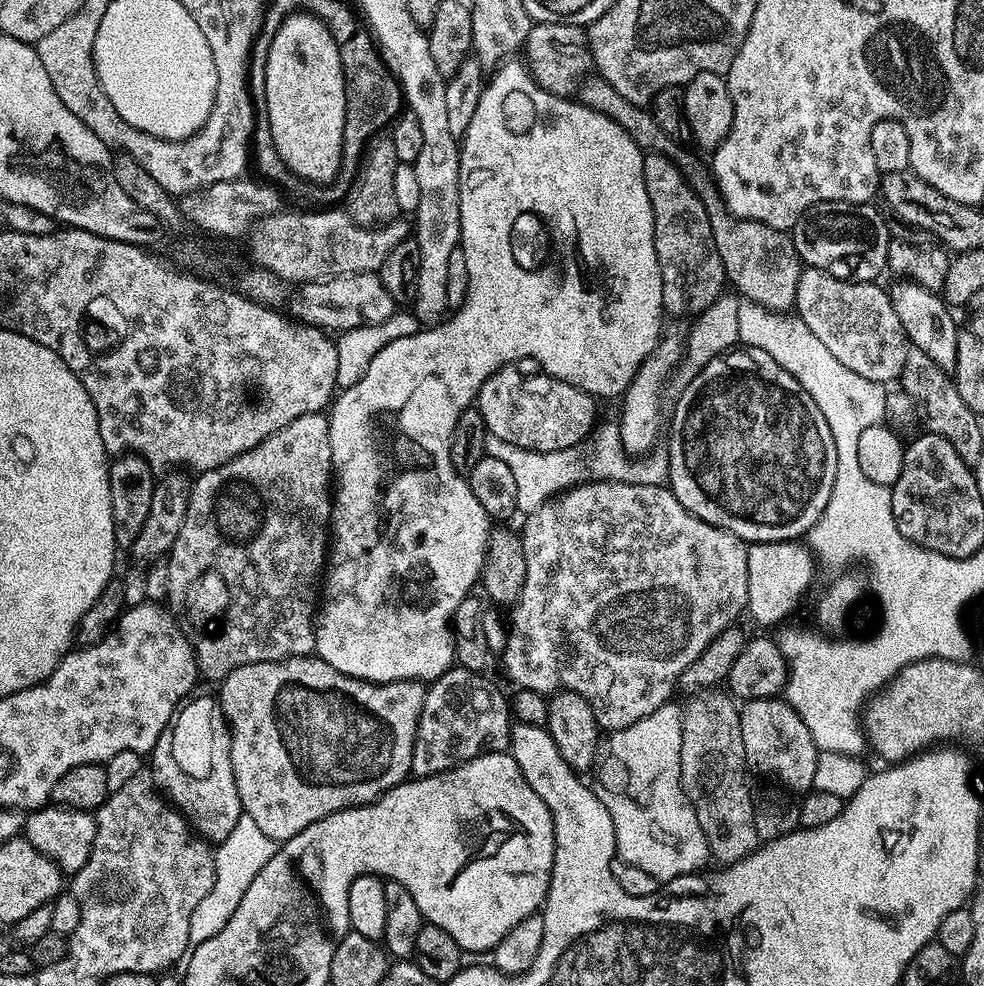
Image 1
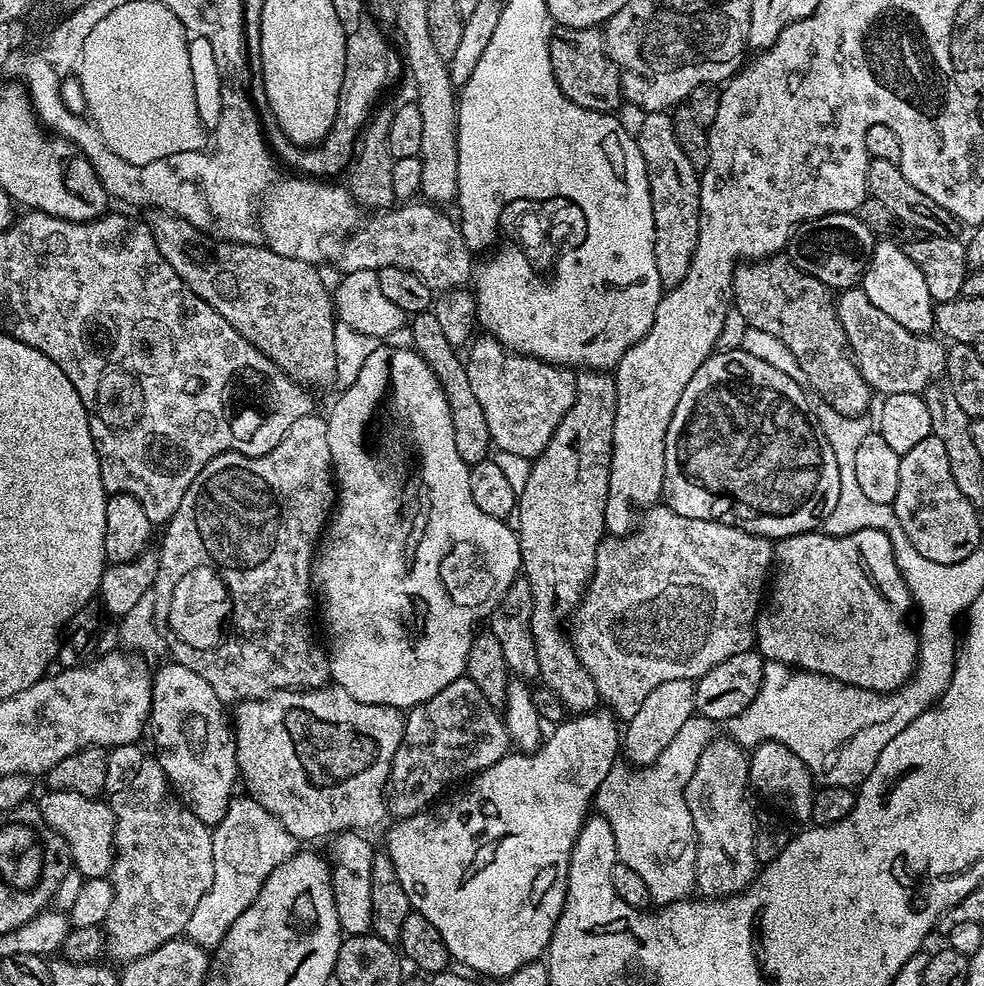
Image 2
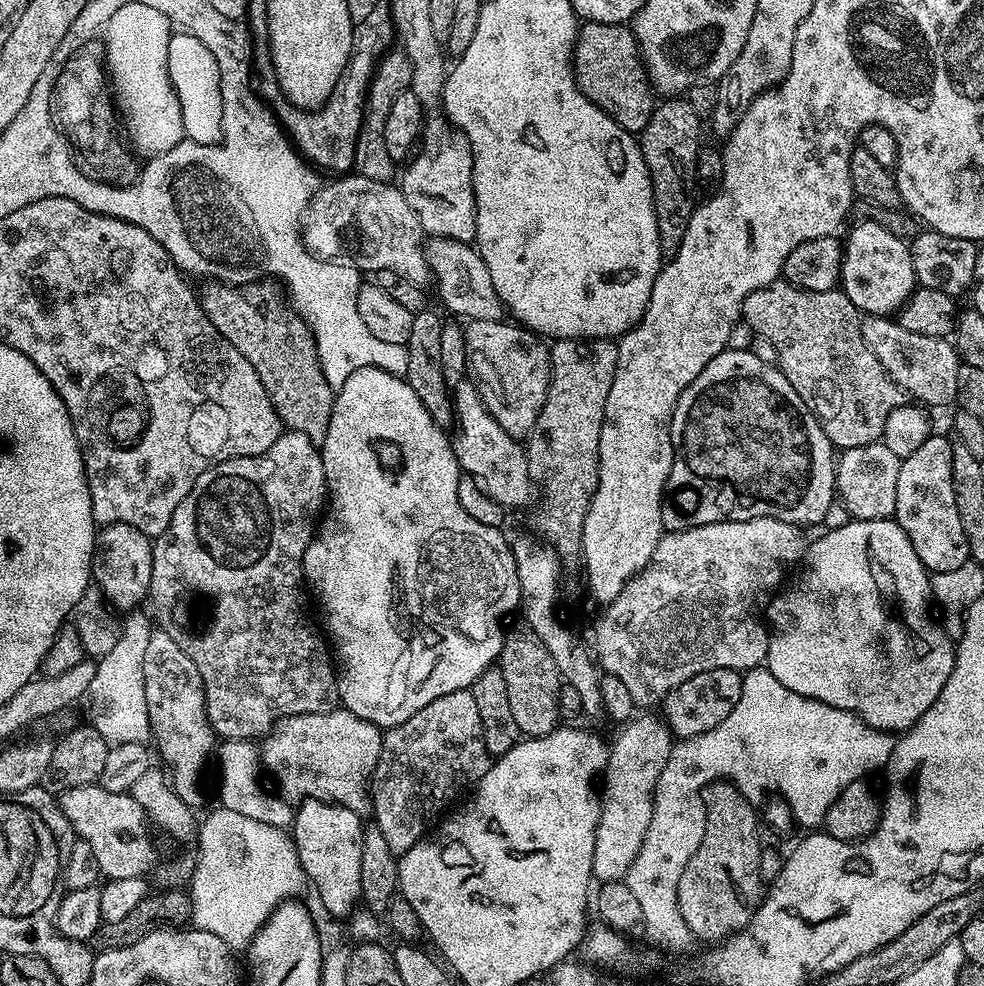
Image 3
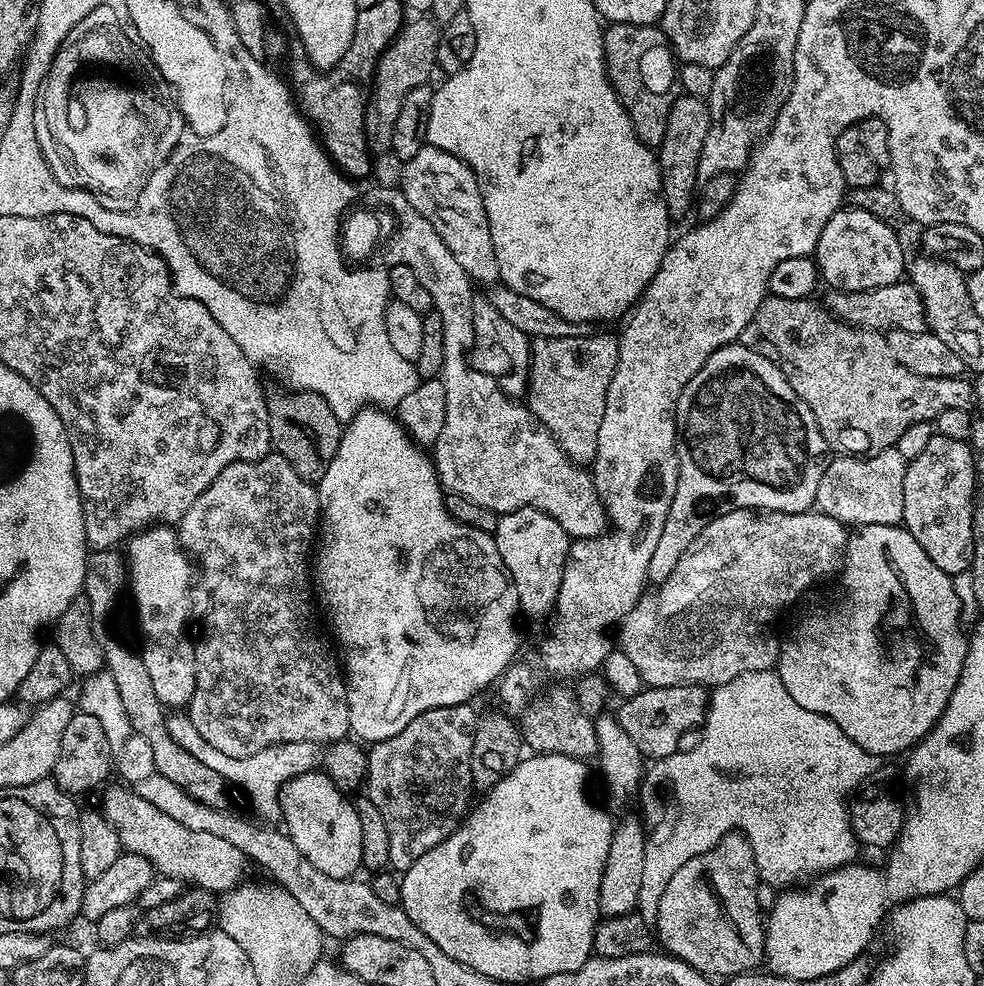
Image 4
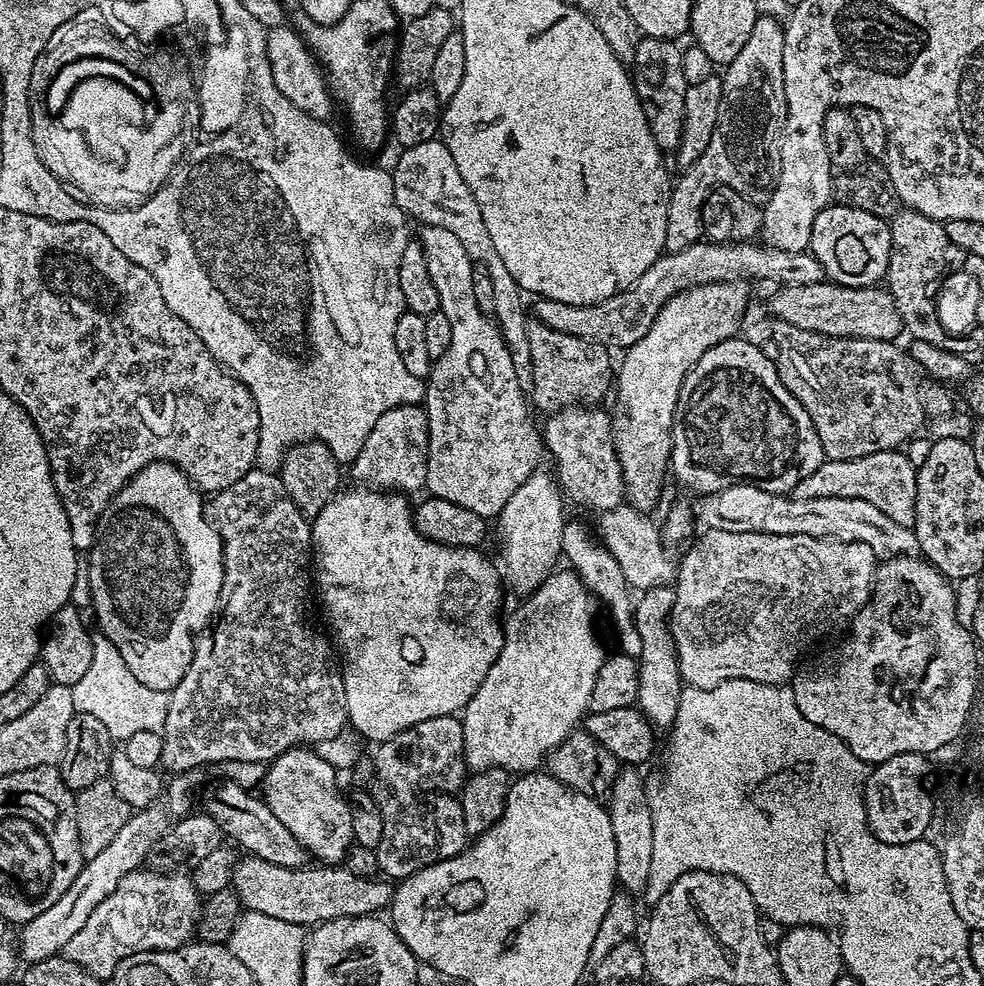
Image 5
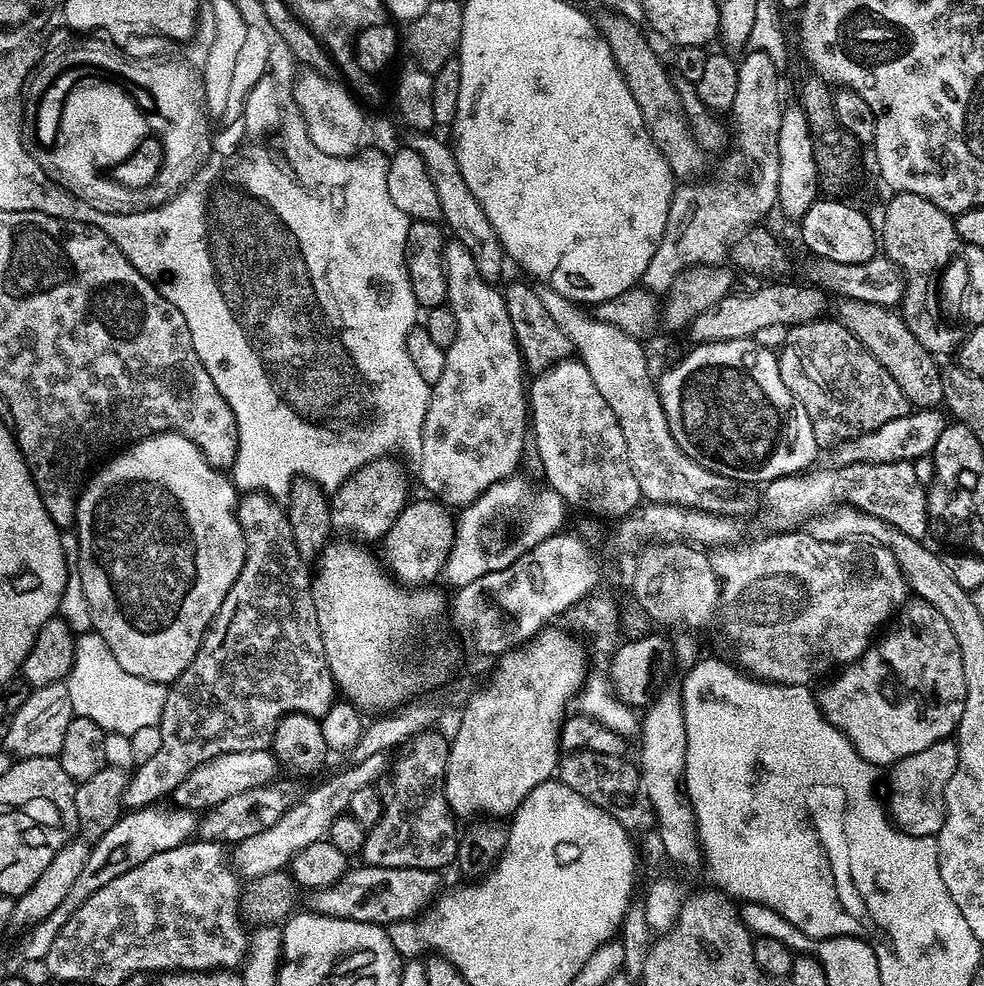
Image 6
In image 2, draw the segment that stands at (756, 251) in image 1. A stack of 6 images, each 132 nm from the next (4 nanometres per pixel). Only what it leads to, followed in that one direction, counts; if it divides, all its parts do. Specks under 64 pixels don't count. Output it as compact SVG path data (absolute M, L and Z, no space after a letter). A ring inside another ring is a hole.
M784 254L744 262L737 267L732 279L732 299L735 311L746 318L749 328L774 334L774 338L798 358L804 380L812 383L811 391L816 391L823 403L830 404L843 416L865 415L874 390L866 378L862 378L856 361L852 359L833 297L818 278L794 266Z

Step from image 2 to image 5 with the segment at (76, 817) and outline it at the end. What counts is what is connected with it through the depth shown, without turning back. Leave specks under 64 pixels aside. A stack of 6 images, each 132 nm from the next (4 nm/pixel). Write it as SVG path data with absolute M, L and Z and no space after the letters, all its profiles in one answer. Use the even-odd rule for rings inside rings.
M245 855L236 861L230 887L247 911L270 914L270 918L305 926L325 924L334 918L380 914L391 905L394 888L387 879L359 876L346 866L312 867L274 866L274 862Z

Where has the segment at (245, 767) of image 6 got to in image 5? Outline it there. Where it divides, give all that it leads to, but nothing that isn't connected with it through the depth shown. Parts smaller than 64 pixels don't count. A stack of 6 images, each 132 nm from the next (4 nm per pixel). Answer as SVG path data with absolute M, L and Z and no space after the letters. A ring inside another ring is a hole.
M200 770L175 773L169 779L172 780L169 784L167 781L161 802L154 803L149 808L133 811L126 826L118 830L117 836L100 853L94 854L94 858L84 861L78 878L74 878L70 890L66 890L66 894L62 894L62 898L58 898L58 902L54 902L50 910L42 910L38 918L23 924L19 929L18 956L25 965L42 962L42 958L59 956L63 953L66 942L70 942L70 938L74 938L74 934L78 934L78 930L86 926L86 918L90 918L96 907L106 902L106 898L114 894L114 890L118 890L118 882L122 882L126 874L137 871L147 861L154 842L158 842L158 838L168 833L177 818L189 815L191 808L188 807L191 806L196 791L197 796L201 791L200 783L204 780L204 774Z

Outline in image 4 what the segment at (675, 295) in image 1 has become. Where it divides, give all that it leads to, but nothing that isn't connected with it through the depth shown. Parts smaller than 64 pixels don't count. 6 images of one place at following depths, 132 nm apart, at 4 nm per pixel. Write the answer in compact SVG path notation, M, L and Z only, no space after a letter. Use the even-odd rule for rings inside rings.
M677 95L670 118L666 118L666 138L662 138L658 149L658 159L662 169L662 190L669 217L684 216L691 213L698 195L696 167L702 154L702 142L706 142L706 134L710 130L710 110L707 100L699 100L693 96Z

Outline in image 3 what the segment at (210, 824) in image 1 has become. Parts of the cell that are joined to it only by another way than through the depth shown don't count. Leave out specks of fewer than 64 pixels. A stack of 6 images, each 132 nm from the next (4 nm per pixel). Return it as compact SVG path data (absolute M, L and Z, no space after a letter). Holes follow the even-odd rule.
M163 630L153 631L147 645L143 673L154 748L156 744L178 798L182 798L182 802L186 802L189 808L199 809L199 804L204 800L204 792L200 789L200 776L196 772L207 766L208 755L213 755L218 740L206 714L202 674L198 674L198 666L190 662L186 650L182 650L182 646L178 646L178 642L174 642L174 638L170 638L170 634Z

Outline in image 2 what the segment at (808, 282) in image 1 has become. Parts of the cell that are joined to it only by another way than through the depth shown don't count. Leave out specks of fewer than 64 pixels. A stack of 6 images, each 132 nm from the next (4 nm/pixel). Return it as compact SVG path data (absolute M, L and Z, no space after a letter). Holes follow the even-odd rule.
M863 287L843 289L835 297L834 307L838 322L842 322L852 359L856 361L862 378L866 378L868 385L877 393L884 396L920 394L933 380L944 376L945 345L939 339L931 340L931 335L908 332L906 326L898 326L894 318L882 314L882 310L866 298Z

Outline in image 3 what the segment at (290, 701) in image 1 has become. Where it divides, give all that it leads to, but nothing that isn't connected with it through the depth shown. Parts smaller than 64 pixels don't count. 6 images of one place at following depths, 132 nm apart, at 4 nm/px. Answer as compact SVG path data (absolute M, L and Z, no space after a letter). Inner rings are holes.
M337 706L331 712L287 716L285 720L278 720L272 731L263 737L259 753L267 775L269 772L276 779L276 784L280 787L279 795L285 800L321 800L327 804L337 804L346 810L368 814L372 811L370 781L374 766L378 762L381 739L381 729L376 725L350 714L342 706Z

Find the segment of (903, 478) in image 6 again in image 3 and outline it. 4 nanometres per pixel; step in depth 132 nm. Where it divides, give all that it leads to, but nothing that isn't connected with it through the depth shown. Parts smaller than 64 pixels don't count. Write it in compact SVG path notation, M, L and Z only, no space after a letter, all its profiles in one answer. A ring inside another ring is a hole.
M883 442L845 448L836 460L836 496L854 520L887 520L895 517L898 470L901 459Z

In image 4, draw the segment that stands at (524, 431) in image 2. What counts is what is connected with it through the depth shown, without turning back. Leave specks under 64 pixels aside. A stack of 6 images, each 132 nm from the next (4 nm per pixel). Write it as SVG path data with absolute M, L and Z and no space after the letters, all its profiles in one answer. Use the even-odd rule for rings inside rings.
M483 295L473 298L474 342L470 363L474 370L494 378L507 396L520 398L528 391L528 367L532 361L532 340L517 330Z

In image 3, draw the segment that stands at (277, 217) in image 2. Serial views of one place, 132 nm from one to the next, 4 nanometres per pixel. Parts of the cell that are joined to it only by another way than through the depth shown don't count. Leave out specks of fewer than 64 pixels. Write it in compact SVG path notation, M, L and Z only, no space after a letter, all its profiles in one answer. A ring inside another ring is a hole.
M344 174L339 178L332 178L323 186L316 189L312 200L308 204L308 210L304 213L302 221L302 239L309 252L322 260L335 261L335 256L344 252L344 243L348 235L353 232L360 239L360 264L358 268L361 273L374 274L378 270L393 268L400 276L404 276L410 282L425 285L431 277L428 266L426 250L424 247L425 235L421 223L418 222L418 214L410 210L410 202L400 193L395 183L374 182L374 178L366 178L359 174Z

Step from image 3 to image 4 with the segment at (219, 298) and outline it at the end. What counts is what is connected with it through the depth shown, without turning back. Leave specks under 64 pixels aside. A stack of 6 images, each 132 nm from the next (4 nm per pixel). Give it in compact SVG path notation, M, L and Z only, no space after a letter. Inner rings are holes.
M284 390L281 396L267 401L268 429L272 435L271 447L279 456L286 458L303 480L319 482L330 466L330 458L336 456L342 421L330 410L326 398L313 392Z

